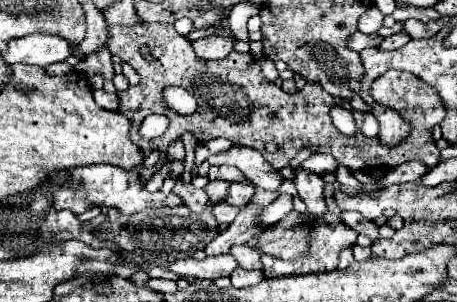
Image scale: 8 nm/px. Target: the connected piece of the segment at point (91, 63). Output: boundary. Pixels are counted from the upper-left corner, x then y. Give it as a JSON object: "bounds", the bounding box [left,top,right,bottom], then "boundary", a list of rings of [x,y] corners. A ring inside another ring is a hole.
{"bounds":[76,51,114,79],"boundary":[[[100,51],[98,55],[88,55],[84,61],[76,65],[76,71],[86,73],[86,75],[102,75],[106,79],[114,77],[112,69],[112,55],[110,51]]]}

